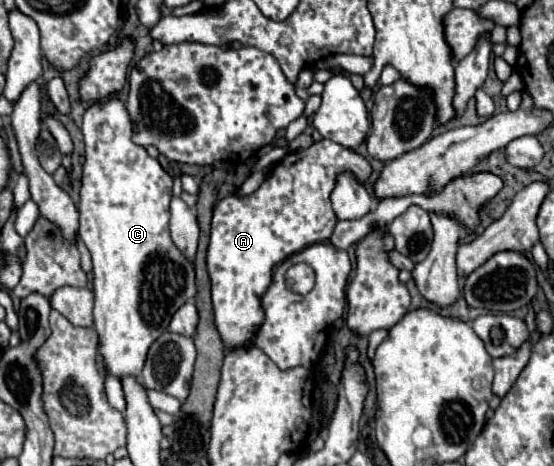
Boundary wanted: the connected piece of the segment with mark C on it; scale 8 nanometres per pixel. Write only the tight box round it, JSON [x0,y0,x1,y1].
[79,98,195,378]

